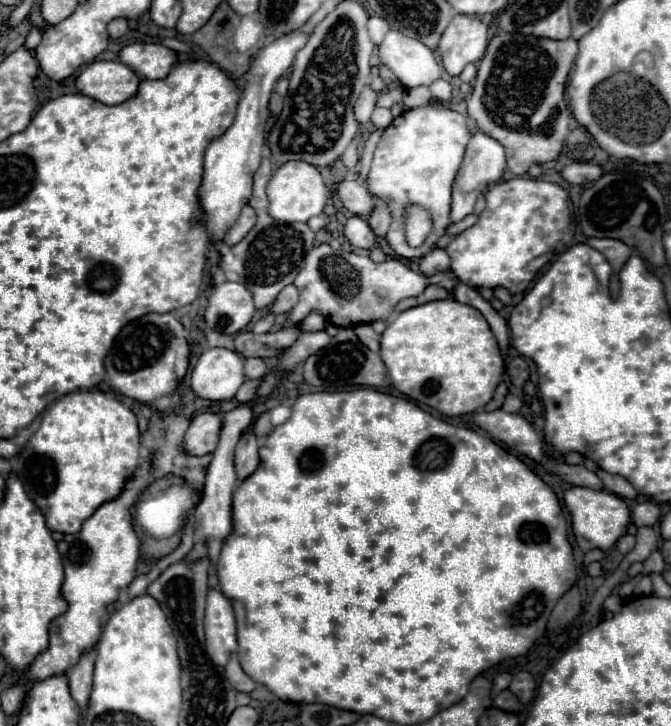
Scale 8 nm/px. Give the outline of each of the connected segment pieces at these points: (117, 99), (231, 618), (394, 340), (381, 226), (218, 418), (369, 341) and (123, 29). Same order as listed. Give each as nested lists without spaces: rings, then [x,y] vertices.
[[[93,61],[83,69],[83,73],[77,77],[75,85],[77,85],[79,93],[85,97],[93,97],[95,101],[101,101],[105,105],[119,105],[137,93],[139,77],[121,61]]]
[[[215,589],[207,593],[205,649],[213,663],[217,665],[227,665],[231,653],[237,649],[235,613],[231,601],[221,591]]]
[[[455,299],[401,311],[381,335],[381,359],[397,391],[447,417],[481,411],[501,381],[503,357],[485,317]]]
[[[375,197],[375,209],[371,211],[371,215],[367,219],[369,227],[373,229],[373,233],[379,235],[379,237],[385,237],[385,233],[387,233],[387,229],[391,225],[391,219],[393,219],[393,215],[391,215],[389,203]]]
[[[199,413],[191,419],[191,425],[185,433],[183,439],[183,449],[191,455],[205,455],[215,451],[219,443],[219,433],[223,425],[223,415],[221,413]]]
[[[355,325],[353,331],[357,333],[357,337],[359,337],[359,341],[363,345],[367,345],[375,353],[379,353],[379,335],[371,329],[371,325]]]
[[[113,19],[113,21],[107,25],[107,31],[109,31],[109,37],[119,39],[121,35],[127,33],[127,21],[125,21],[125,19]]]

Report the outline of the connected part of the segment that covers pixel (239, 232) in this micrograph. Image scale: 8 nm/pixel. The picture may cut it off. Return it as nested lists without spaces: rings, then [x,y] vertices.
[[[245,205],[243,211],[241,211],[241,215],[239,215],[239,219],[237,219],[237,223],[227,231],[225,243],[227,245],[239,243],[251,231],[253,225],[255,225],[255,209],[251,205]]]

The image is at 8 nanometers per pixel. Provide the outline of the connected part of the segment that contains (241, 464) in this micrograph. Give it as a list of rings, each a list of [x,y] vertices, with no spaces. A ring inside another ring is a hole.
[[[247,429],[239,443],[237,443],[237,451],[235,451],[235,471],[239,475],[239,481],[243,481],[245,477],[249,477],[257,465],[259,465],[259,443],[257,437],[251,429]]]

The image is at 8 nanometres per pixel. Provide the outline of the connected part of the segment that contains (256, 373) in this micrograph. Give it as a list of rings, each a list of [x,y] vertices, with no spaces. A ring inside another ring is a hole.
[[[245,359],[245,377],[259,379],[267,373],[267,365],[263,359]]]

